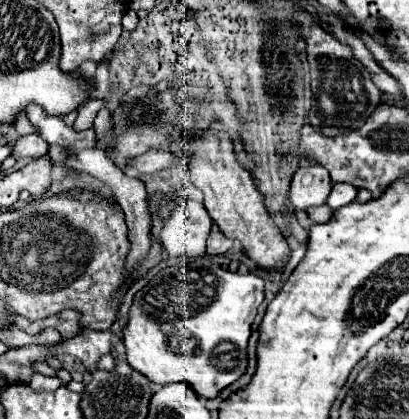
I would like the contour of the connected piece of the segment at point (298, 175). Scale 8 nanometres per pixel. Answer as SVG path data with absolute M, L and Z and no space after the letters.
M320 164L300 166L290 182L288 192L290 204L296 210L308 210L312 206L320 206L326 202L330 186L332 186L330 174Z

